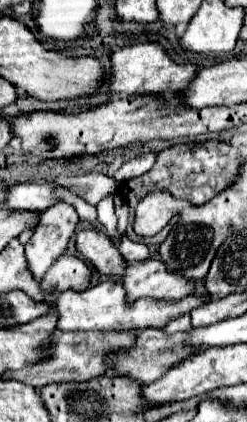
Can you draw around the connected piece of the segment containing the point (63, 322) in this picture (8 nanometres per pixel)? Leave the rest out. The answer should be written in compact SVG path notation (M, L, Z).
M104 281L98 283L84 293L78 293L74 289L62 291L56 295L52 307L58 311L58 323L56 327L60 331L126 331L126 329L146 329L146 327L164 327L172 317L178 317L186 311L192 311L194 307L200 307L208 301L208 297L184 297L174 303L160 303L154 299L140 299L132 307L126 307L126 291L120 283Z

